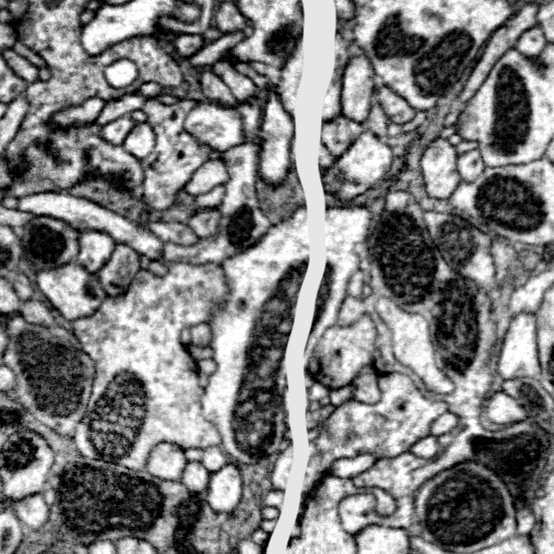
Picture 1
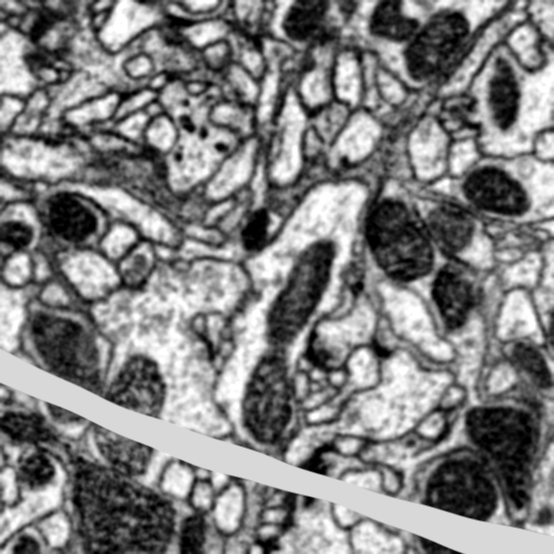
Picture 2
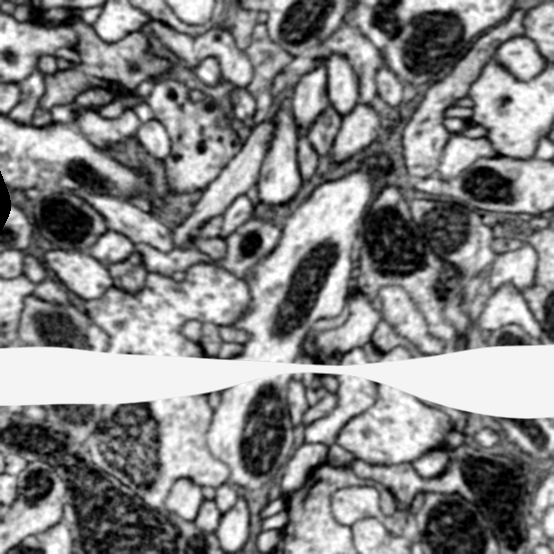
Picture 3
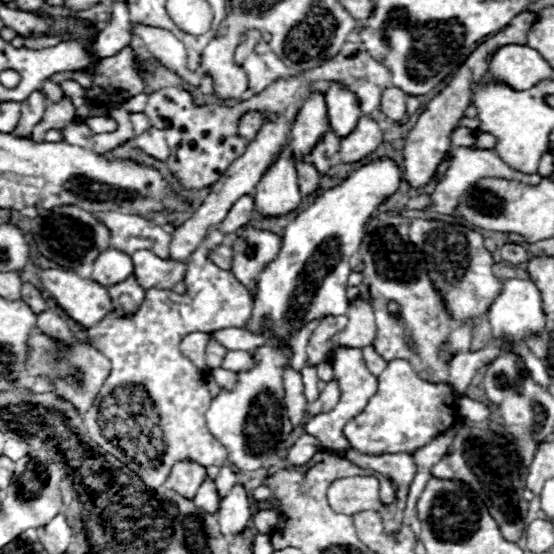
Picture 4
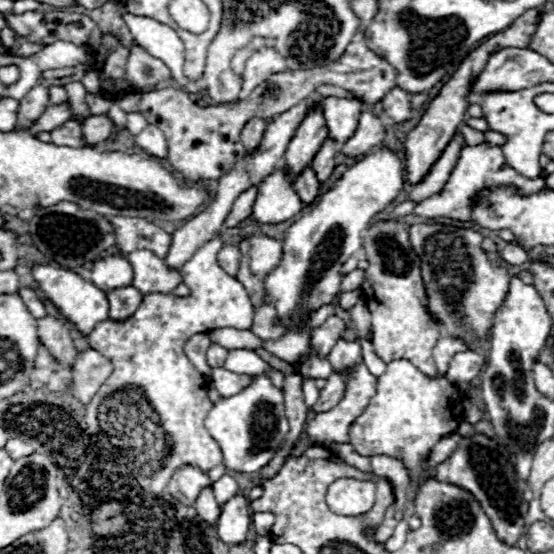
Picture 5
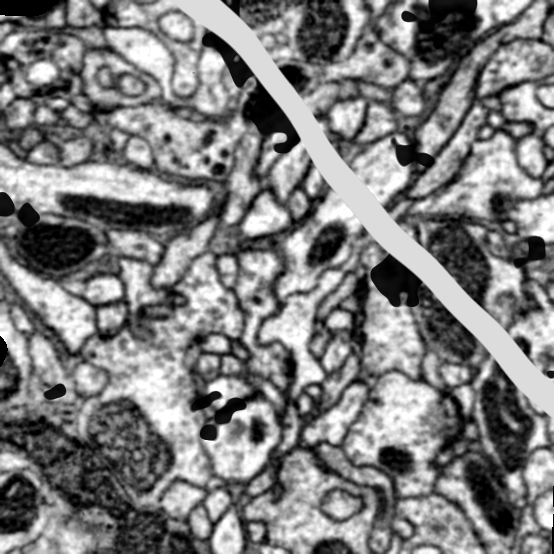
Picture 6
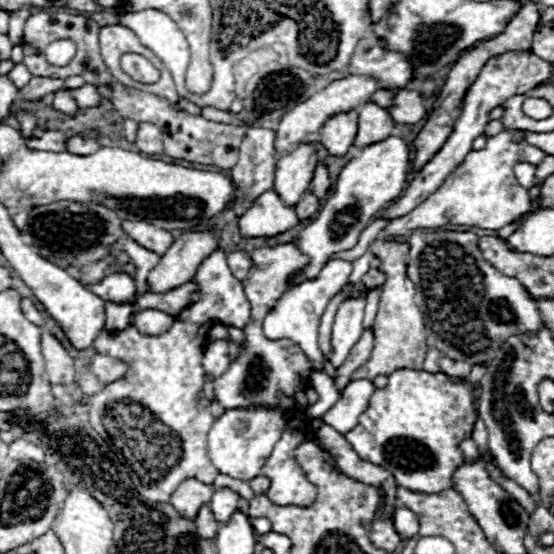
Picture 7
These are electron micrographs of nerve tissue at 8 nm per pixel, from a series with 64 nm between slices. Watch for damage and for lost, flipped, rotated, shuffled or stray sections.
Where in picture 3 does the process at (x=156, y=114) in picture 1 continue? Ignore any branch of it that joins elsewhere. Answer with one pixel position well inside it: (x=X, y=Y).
(x=202, y=142)

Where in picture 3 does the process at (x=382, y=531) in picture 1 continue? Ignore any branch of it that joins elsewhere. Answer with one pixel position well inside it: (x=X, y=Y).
(x=372, y=541)

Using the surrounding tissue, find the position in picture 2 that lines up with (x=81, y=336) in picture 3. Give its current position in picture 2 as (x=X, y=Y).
(x=87, y=348)

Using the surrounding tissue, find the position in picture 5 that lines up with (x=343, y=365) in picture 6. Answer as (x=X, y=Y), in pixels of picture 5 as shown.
(x=351, y=356)

